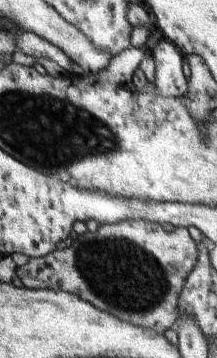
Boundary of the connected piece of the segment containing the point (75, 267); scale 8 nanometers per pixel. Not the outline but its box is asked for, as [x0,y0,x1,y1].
[16,218,200,334]

